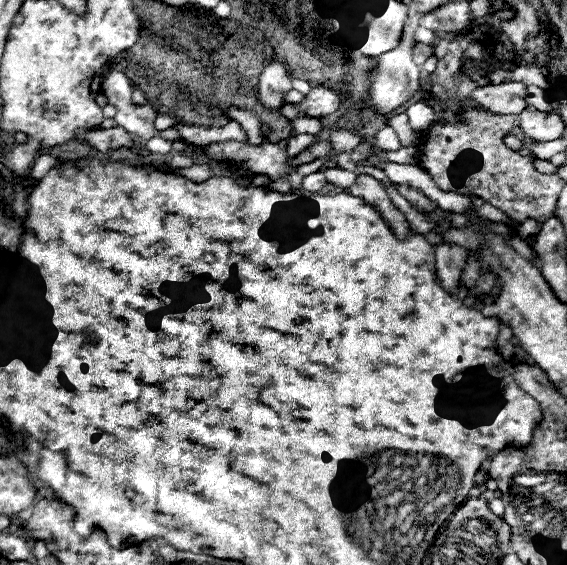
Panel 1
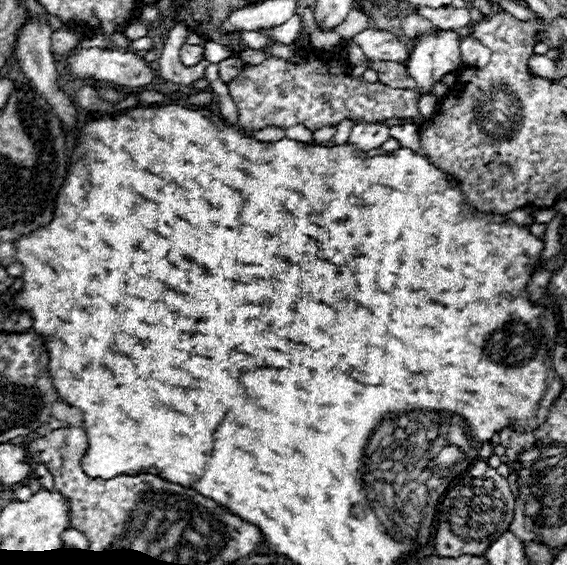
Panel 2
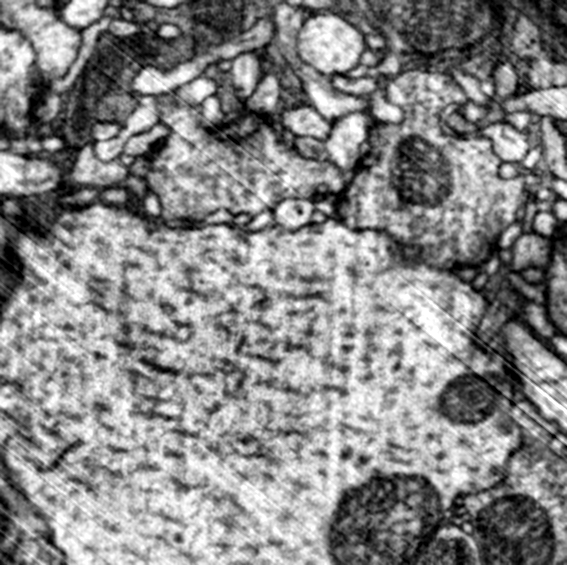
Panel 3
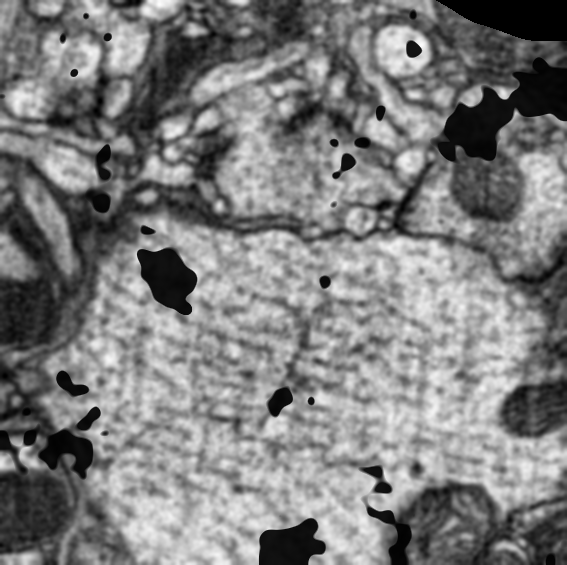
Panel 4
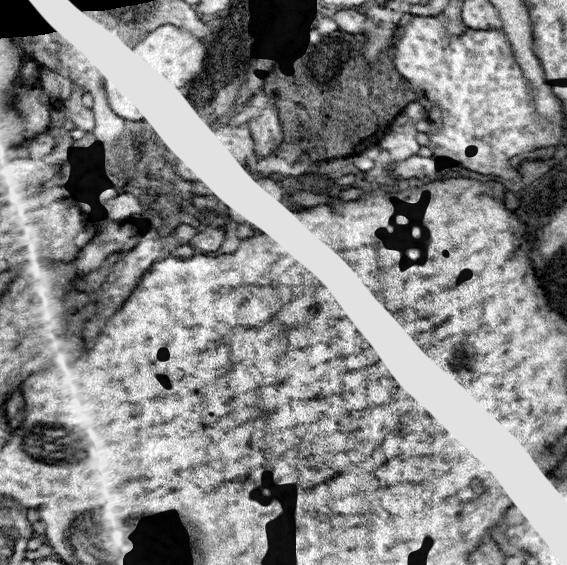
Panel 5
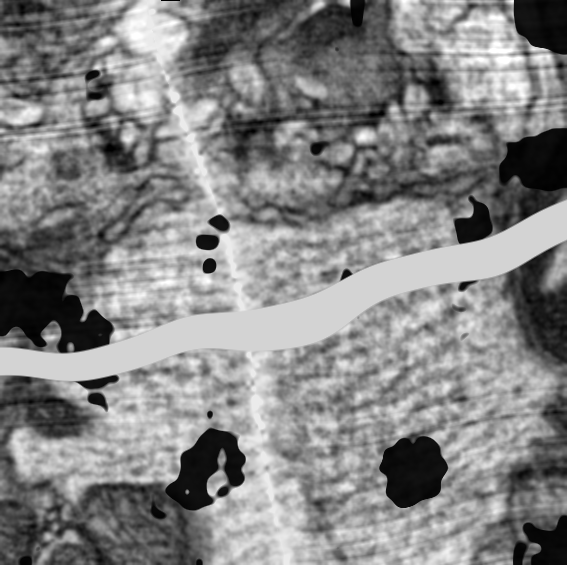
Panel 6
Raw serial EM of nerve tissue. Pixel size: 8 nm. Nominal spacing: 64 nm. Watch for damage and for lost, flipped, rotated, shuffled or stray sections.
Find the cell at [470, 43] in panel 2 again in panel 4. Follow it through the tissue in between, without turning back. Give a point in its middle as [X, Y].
[445, 96]

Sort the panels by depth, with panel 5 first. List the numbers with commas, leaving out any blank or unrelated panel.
5, 1, 6, 2, 3, 4

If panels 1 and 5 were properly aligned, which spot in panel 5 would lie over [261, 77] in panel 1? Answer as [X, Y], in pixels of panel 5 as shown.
[276, 109]

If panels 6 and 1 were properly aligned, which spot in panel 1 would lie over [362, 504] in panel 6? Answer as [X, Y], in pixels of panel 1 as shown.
[193, 436]

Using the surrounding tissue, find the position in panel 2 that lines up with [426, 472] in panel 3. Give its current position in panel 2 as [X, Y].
[471, 410]

